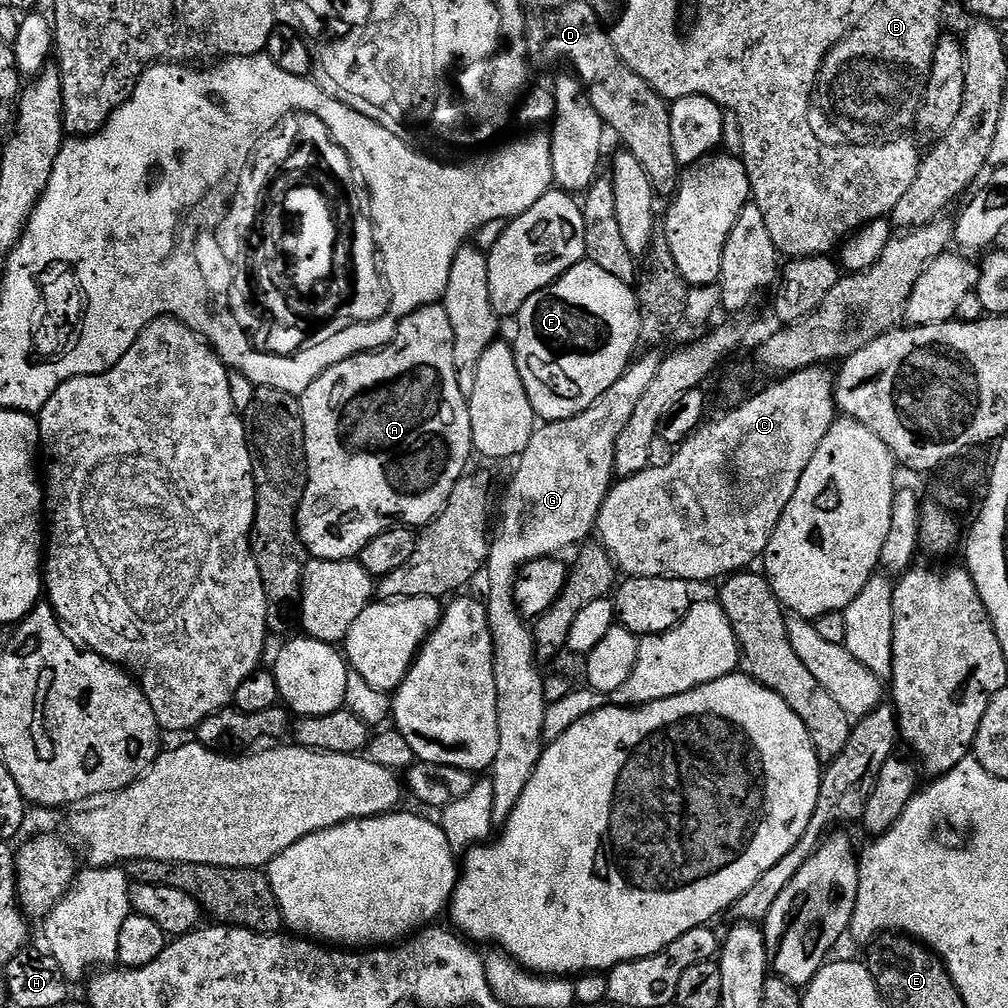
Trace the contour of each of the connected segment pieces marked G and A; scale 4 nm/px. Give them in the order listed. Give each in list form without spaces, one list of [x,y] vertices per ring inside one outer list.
[[[648,350],[639,359],[629,364],[627,370],[610,386],[610,390],[602,399],[569,420],[554,420],[537,427],[535,434],[530,438],[530,446],[518,457],[515,465],[516,473],[512,476],[512,485],[508,488],[508,502],[504,506],[504,518],[500,522],[500,529],[495,529],[488,545],[488,562],[486,577],[488,576],[488,596],[486,607],[488,610],[488,626],[492,630],[494,642],[494,674],[498,686],[498,754],[494,758],[490,769],[490,779],[494,790],[494,818],[503,822],[510,818],[510,814],[518,806],[526,784],[538,766],[540,756],[546,747],[544,739],[544,723],[549,703],[544,693],[545,677],[540,676],[536,669],[538,657],[536,655],[536,637],[529,621],[520,615],[516,606],[516,577],[520,571],[535,560],[546,560],[561,555],[563,548],[571,544],[580,546],[589,535],[593,535],[596,520],[608,497],[608,489],[614,483],[616,476],[616,443],[626,430],[638,402],[646,395],[650,382],[658,375],[664,356],[659,351]]]
[[[443,303],[426,304],[411,316],[403,317],[397,323],[396,337],[385,348],[375,352],[360,352],[357,356],[338,362],[330,370],[322,373],[301,396],[300,413],[304,423],[304,458],[308,485],[296,515],[296,529],[304,543],[309,557],[314,560],[354,560],[366,545],[378,534],[391,528],[423,529],[432,523],[448,504],[454,486],[469,471],[468,459],[474,456],[472,431],[470,430],[470,410],[468,397],[460,389],[460,376],[456,373],[454,362],[454,326],[450,326],[450,314],[446,314]]]

